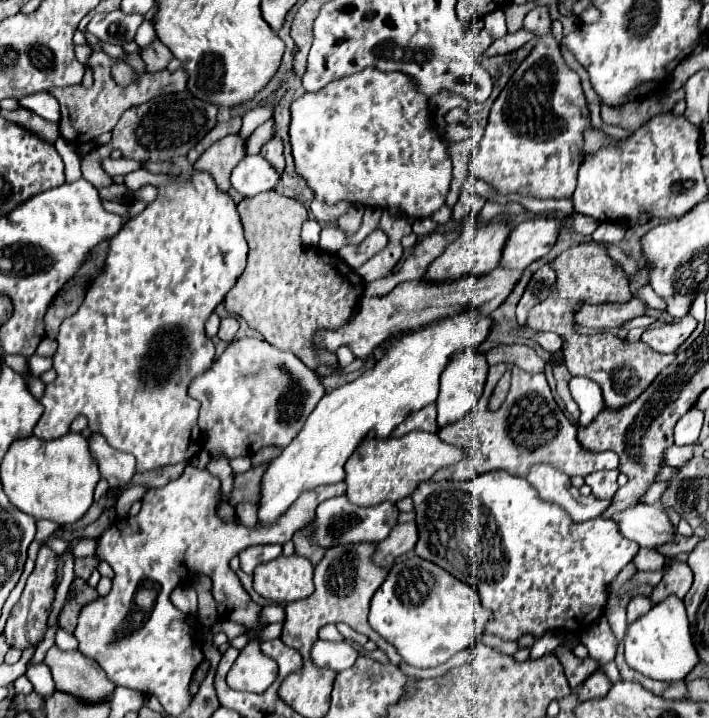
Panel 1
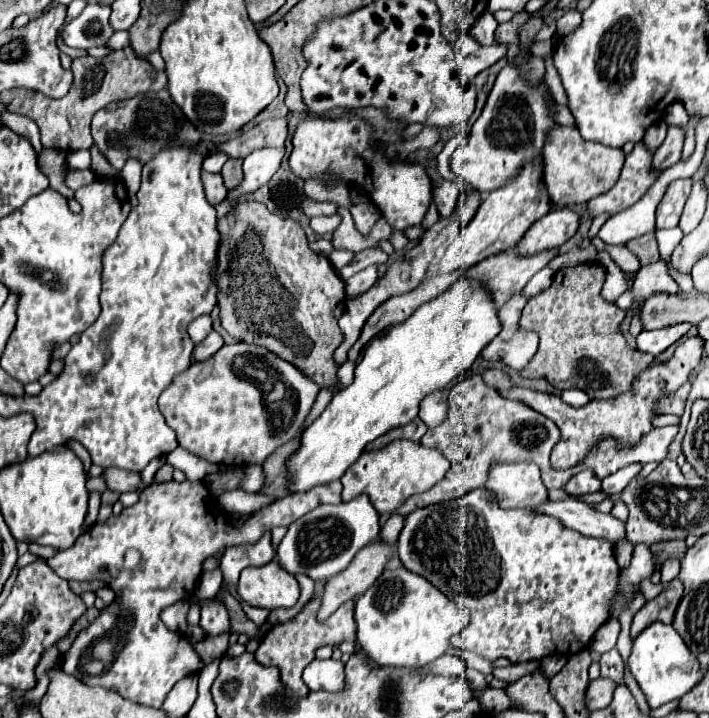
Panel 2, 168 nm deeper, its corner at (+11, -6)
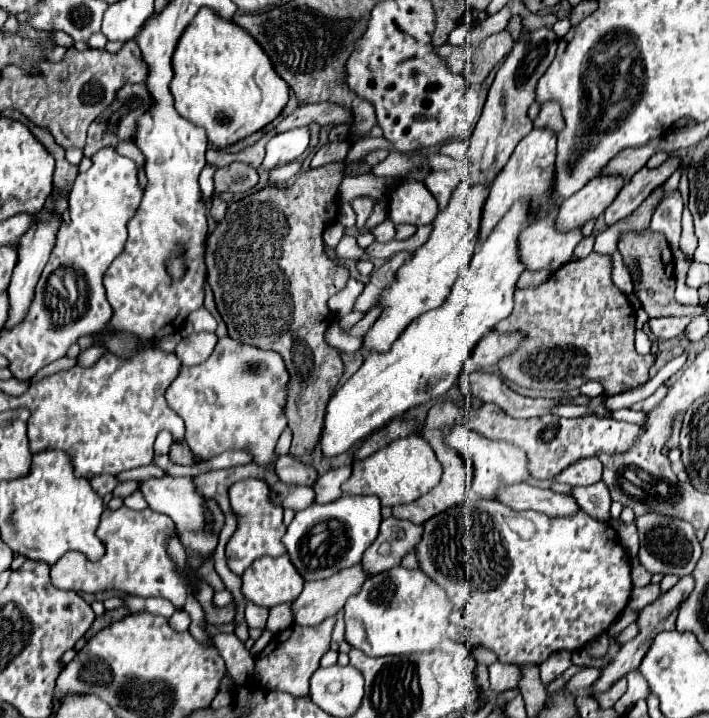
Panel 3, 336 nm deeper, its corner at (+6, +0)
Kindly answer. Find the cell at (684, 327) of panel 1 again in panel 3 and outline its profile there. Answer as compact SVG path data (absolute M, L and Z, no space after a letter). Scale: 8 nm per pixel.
M671 316L671 318L653 318L649 320L649 326L657 338L669 340L683 334L689 322L691 322L691 316Z

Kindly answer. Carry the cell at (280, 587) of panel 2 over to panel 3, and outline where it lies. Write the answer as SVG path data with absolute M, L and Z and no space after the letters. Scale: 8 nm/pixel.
M287 554L279 558L265 556L255 560L245 570L241 580L243 596L249 602L265 608L293 602L301 594L301 588L305 584Z

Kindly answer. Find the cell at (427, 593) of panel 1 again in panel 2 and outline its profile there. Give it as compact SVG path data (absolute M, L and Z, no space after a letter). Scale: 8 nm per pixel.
M406 568L384 570L372 588L356 598L354 618L362 650L368 652L378 666L398 668L418 668L436 660L450 648L450 638L470 624L464 608L458 608L426 578Z

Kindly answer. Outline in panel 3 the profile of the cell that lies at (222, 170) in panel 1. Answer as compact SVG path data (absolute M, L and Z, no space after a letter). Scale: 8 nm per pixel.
M217 198L211 200L211 210L209 210L209 214L213 216L215 222L221 222L221 220L223 220L225 210L227 210L227 204L225 204L223 200L217 200Z

